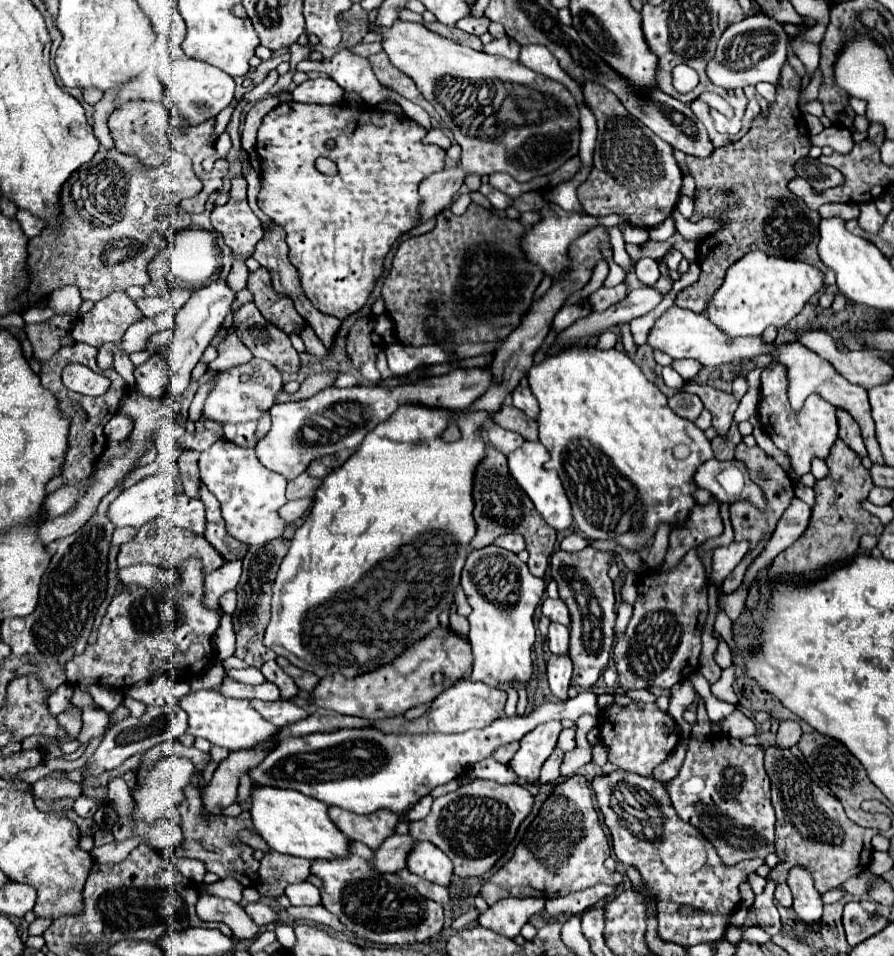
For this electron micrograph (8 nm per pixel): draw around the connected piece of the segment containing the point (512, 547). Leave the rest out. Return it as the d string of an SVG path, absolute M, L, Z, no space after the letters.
M504 534L504 536L500 536L500 538L496 540L496 546L506 548L506 550L510 550L510 552L514 552L514 554L520 554L520 552L526 548L522 536L516 536L516 534Z

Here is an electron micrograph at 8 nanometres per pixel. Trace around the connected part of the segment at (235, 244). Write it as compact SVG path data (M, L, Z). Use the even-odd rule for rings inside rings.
M242 176L230 178L230 200L224 206L214 206L212 226L222 234L226 246L232 250L232 258L250 258L254 246L264 236L260 220L254 216L246 202L246 180Z

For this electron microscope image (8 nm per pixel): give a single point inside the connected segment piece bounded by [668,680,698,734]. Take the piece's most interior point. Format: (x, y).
(683, 695)

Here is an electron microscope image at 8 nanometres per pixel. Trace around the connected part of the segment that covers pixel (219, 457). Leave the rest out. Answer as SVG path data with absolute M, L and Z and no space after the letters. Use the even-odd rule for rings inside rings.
M224 438L216 440L200 454L200 478L218 498L226 528L230 528L230 534L236 540L248 546L262 546L284 536L284 530L290 526L290 522L282 520L278 510L286 504L286 480L280 474L264 468L256 460L254 450L240 448Z

